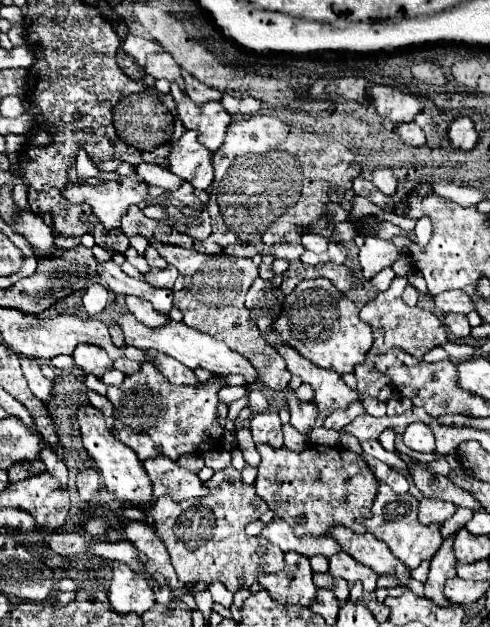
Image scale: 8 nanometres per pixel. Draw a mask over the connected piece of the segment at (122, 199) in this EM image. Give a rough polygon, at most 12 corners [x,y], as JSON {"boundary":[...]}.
{"boundary":[[138,174],[96,186],[68,180],[64,198],[90,204],[106,230],[120,228],[148,184]]}

